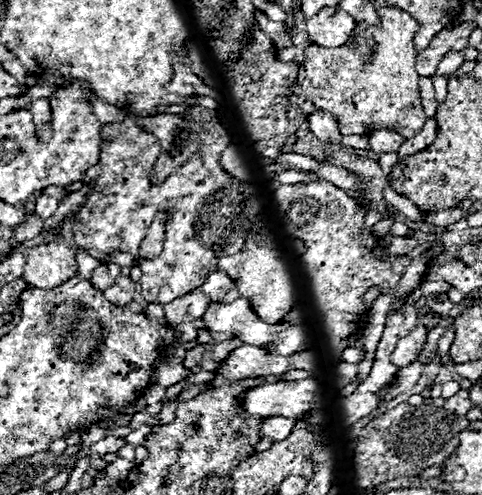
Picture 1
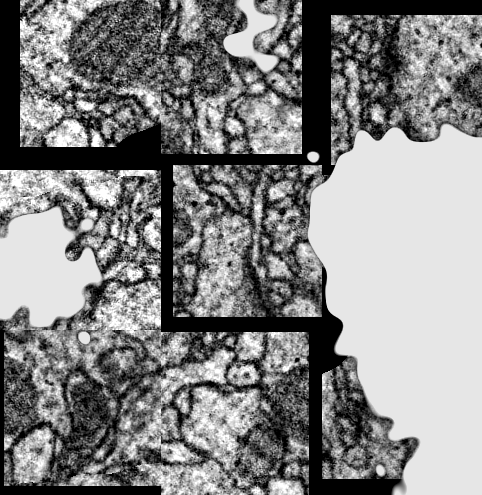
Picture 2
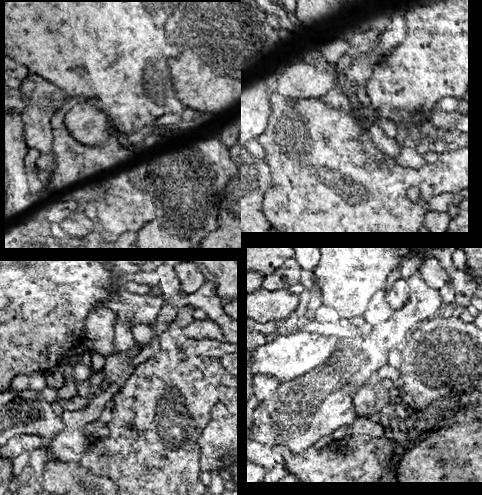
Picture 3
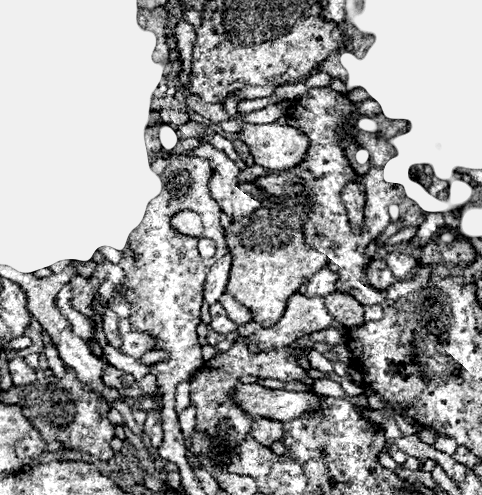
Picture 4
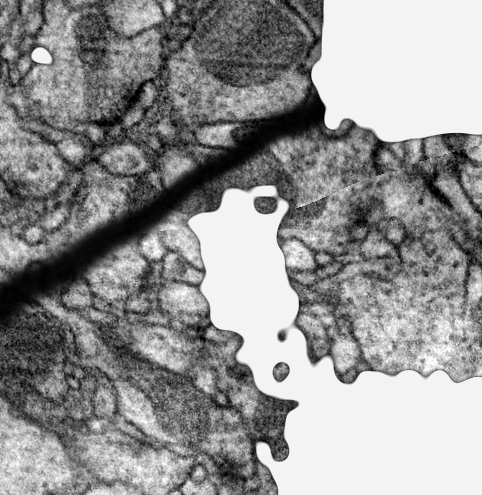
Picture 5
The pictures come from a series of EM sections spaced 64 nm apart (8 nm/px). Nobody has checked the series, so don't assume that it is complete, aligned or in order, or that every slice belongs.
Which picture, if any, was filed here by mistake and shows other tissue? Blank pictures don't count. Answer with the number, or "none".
none

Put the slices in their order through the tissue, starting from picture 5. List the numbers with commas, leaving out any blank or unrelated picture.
5, 3, 2, 1, 4

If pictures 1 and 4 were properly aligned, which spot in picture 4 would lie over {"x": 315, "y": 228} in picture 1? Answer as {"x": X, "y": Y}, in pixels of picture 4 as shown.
{"x": 169, "y": 204}

